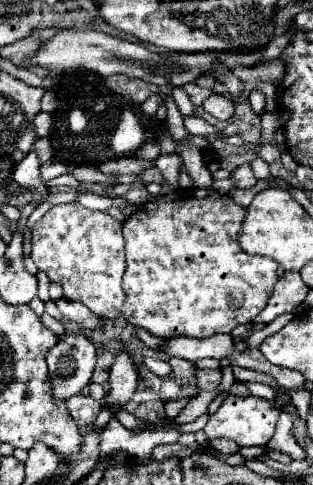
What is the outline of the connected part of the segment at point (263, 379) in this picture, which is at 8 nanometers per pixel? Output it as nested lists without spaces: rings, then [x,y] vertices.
[[[231,365],[233,369],[233,375],[237,381],[259,381],[259,383],[273,383],[273,377],[271,375],[263,375],[263,373],[257,373],[257,371],[251,371],[251,369],[243,369],[243,367],[235,367]]]

